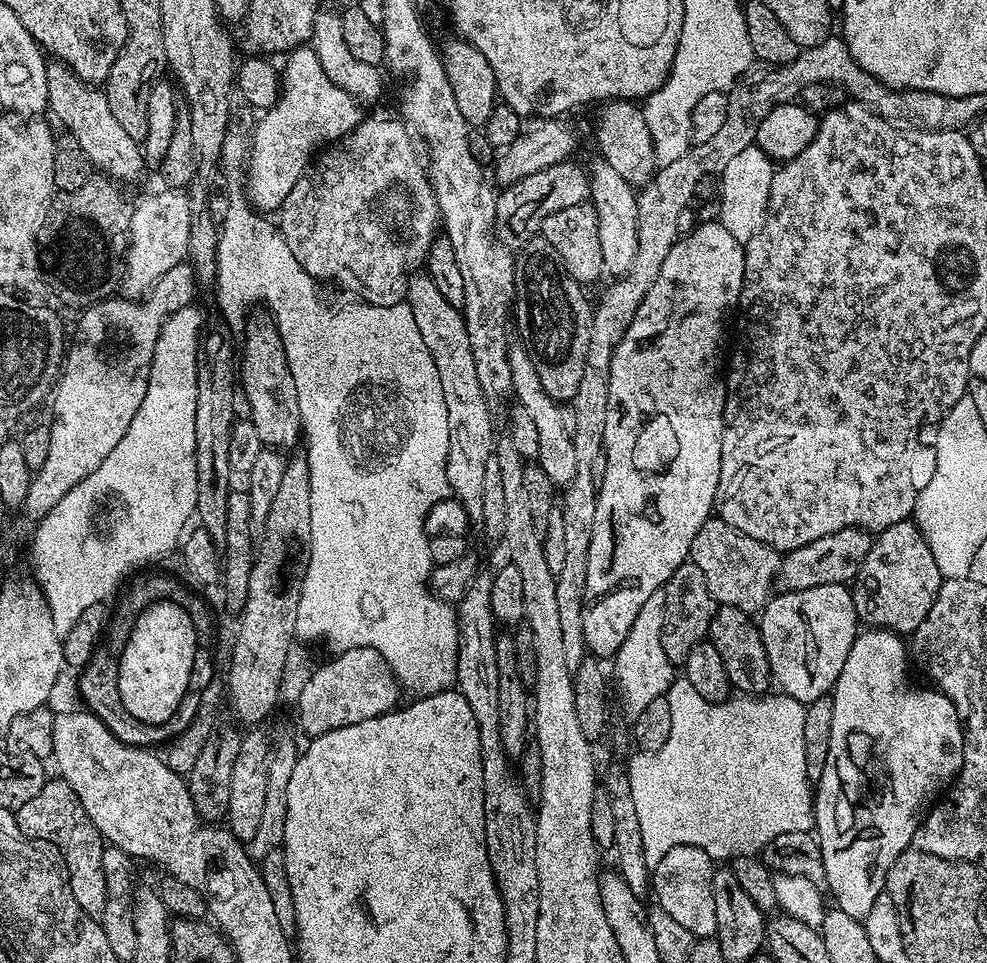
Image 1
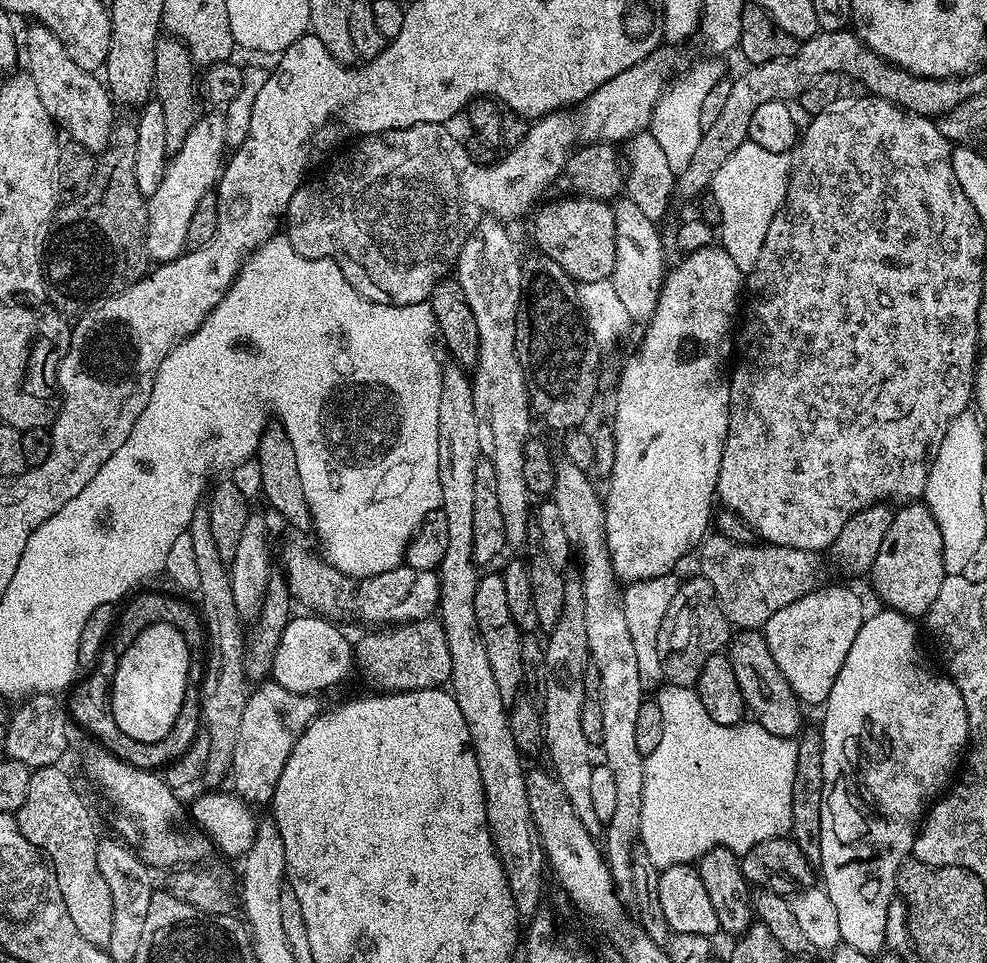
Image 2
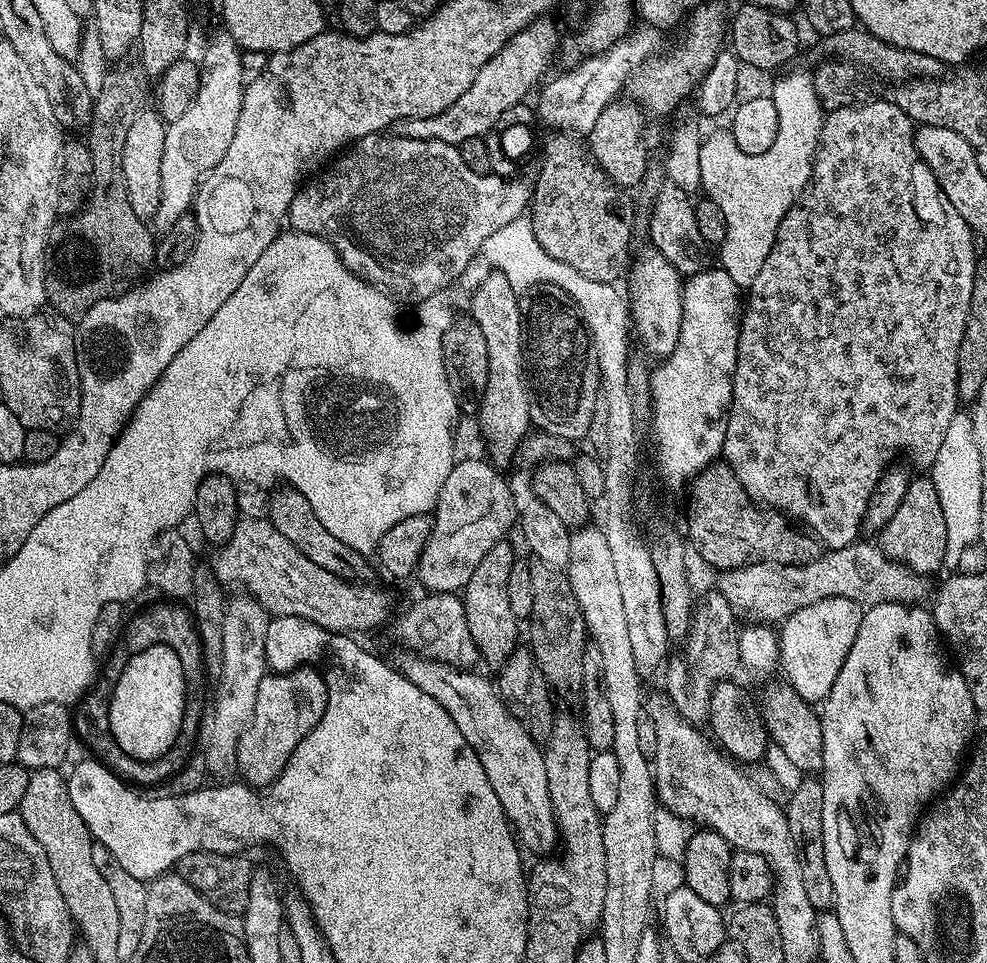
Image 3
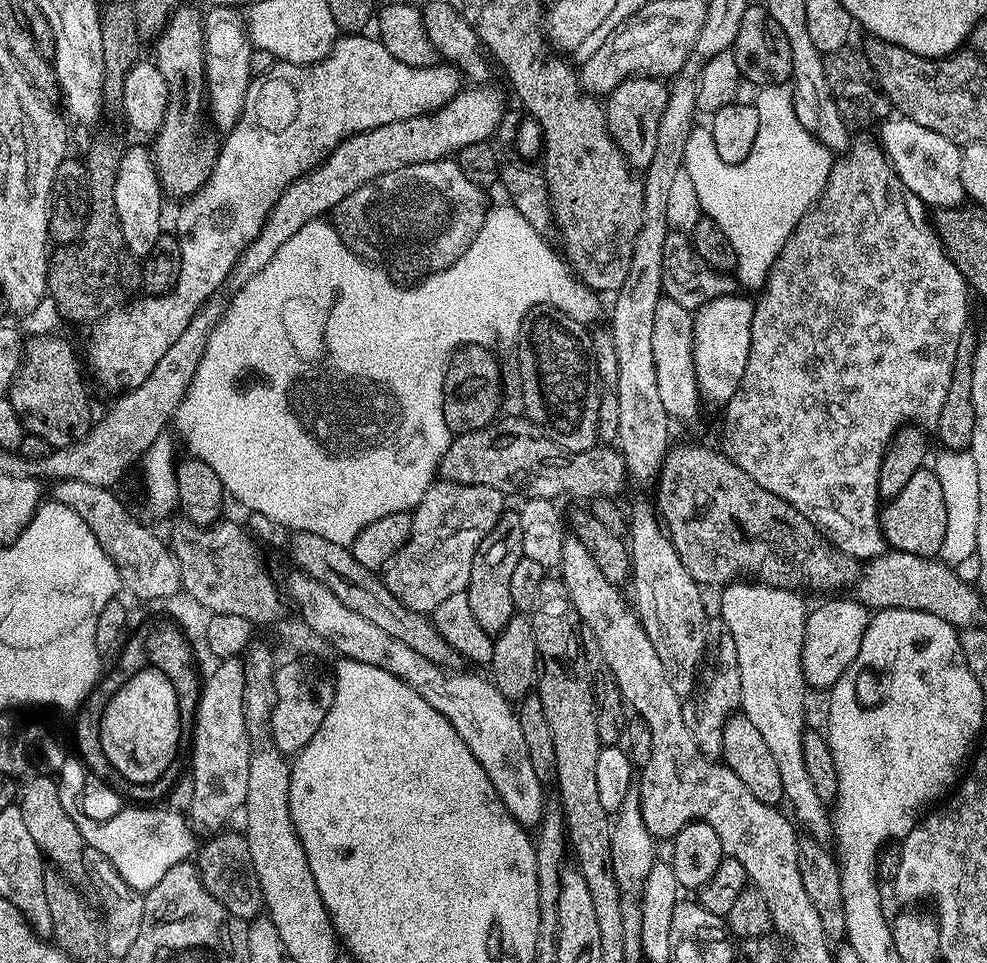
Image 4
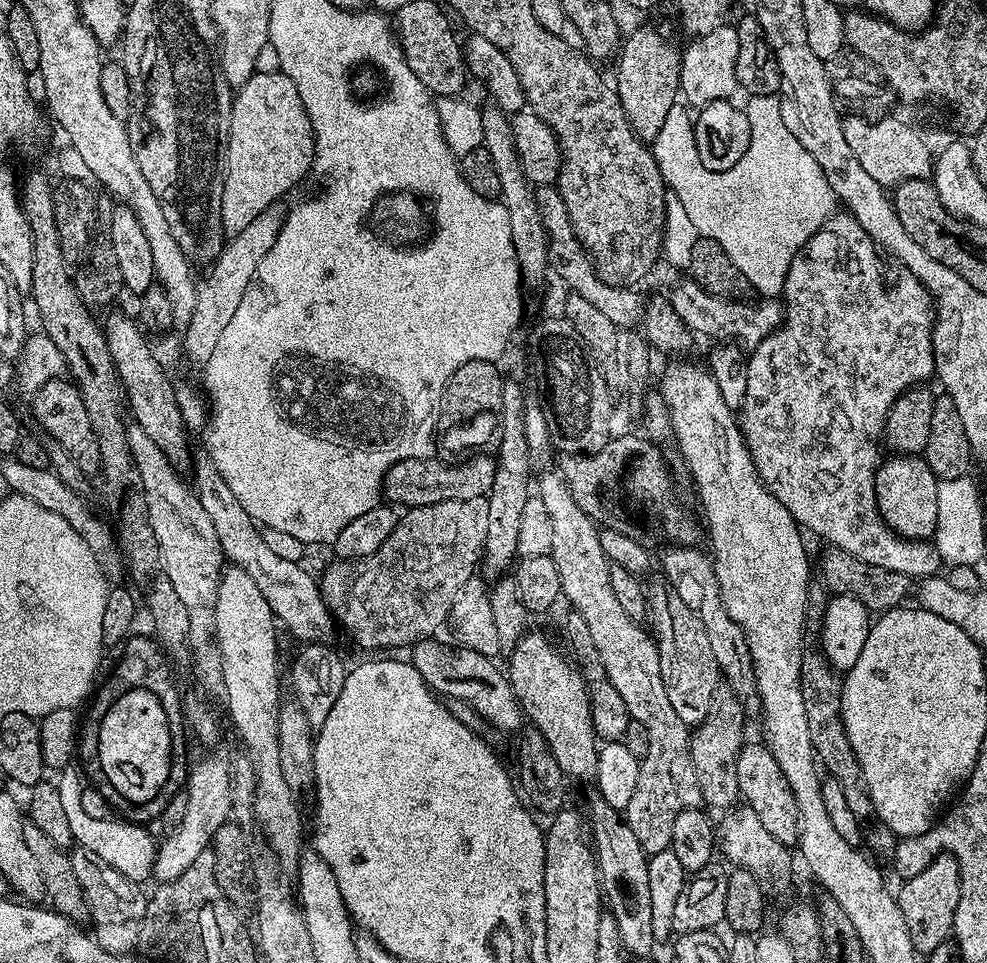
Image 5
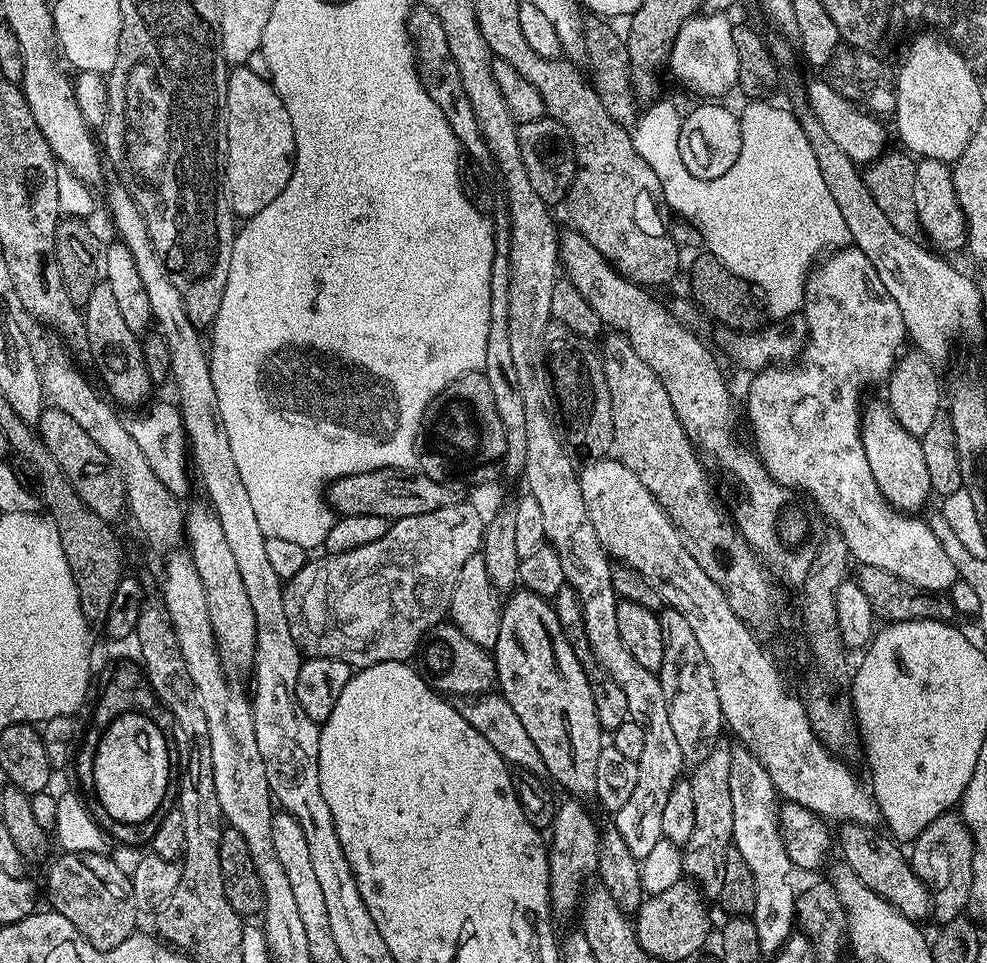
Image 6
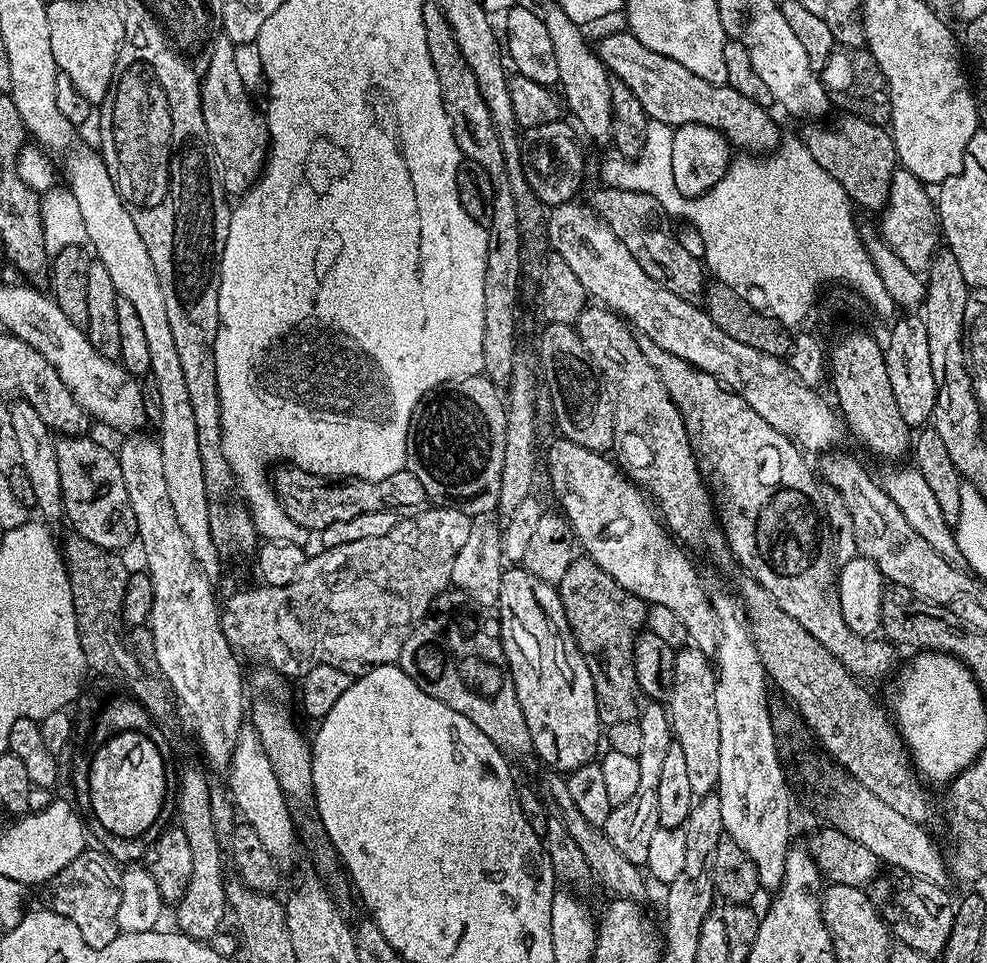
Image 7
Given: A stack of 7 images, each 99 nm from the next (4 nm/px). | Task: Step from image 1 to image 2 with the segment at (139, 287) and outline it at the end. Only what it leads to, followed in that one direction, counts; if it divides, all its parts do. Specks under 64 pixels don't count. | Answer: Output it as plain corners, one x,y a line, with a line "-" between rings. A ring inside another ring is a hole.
218,111
209,116
201,115
186,134
186,140
177,152
171,153
164,170
162,186
147,197
148,225
144,231
144,251
152,262
177,260
186,251
184,243
192,228
192,219
204,200
204,195
215,189
226,163
226,126
223,115

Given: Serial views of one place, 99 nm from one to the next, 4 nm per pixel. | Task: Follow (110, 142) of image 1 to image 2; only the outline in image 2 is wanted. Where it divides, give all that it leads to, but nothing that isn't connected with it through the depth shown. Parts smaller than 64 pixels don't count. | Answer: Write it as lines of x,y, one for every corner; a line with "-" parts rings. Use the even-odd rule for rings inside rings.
35,22
27,25
24,36
22,32
22,60
28,63
26,75
34,82
34,90
38,90
38,98
42,98
42,106
46,106
46,114
56,121
61,129
69,132
71,139
96,154
108,147
108,139
112,133
114,101
99,75
82,70
70,54
66,54
66,46
44,24

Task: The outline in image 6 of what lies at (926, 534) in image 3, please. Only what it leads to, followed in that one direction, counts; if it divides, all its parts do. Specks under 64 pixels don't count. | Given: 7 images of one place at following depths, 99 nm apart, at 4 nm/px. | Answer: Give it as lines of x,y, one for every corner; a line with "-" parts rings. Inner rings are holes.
884,398
872,400
869,404
867,401
863,405
860,414
860,437
862,438
862,450
866,450
866,462
870,465
870,474
874,474
874,482
880,493
886,498
888,505
895,508
897,512
919,513
919,508
927,502
928,496
933,495
930,486
930,474
926,471
926,458
922,454
920,437
914,434
906,434
906,430
902,430
902,426
898,426
887,399

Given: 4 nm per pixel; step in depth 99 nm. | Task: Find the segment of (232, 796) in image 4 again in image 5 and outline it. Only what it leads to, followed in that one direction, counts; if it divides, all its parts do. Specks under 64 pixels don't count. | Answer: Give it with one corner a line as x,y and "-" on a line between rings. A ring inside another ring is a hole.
214,756
208,760
196,761
191,765
184,786
187,794
185,817
182,823
168,835
165,842
159,843
155,862
152,864
153,879
159,883
168,883
178,878
183,870
191,865
198,855
209,849
214,834
231,817
232,806
231,763

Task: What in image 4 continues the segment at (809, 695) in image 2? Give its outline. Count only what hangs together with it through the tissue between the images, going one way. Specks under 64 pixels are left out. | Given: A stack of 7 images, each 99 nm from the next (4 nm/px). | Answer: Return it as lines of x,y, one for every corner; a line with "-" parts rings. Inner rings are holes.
828,598
825,604
820,604
815,609
809,611
808,621
804,627
804,645
801,648
800,666
804,672
804,682
809,689
824,688
831,690
838,682
838,678
842,678
844,671
850,666
850,662
854,662
854,657
858,655
858,646
862,646
862,638
868,629
868,621
870,619
869,609
865,608
859,600
849,598
849,600
836,600
840,598

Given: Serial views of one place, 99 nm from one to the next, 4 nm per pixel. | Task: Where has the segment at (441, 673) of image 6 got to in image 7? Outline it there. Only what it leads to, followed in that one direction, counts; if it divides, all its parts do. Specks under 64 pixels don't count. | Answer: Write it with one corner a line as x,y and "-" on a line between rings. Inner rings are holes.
441,592
427,616
405,638
398,667
430,698
438,698
450,710
470,718
509,761
533,755
530,730
526,730
526,718
522,718
522,706
518,706
518,694
504,661
500,617
495,611
477,604
465,592

